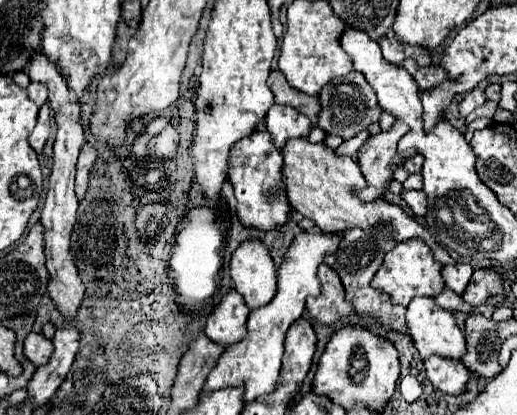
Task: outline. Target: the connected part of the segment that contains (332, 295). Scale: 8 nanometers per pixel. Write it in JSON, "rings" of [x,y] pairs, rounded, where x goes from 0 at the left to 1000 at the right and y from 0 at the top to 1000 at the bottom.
{"rings":[[[617,639],[613,667],[621,677],[621,706],[617,716],[594,720],[594,754],[629,783],[644,783],[663,764],[683,759],[679,730],[667,720],[667,696],[656,663],[640,643]]]}

